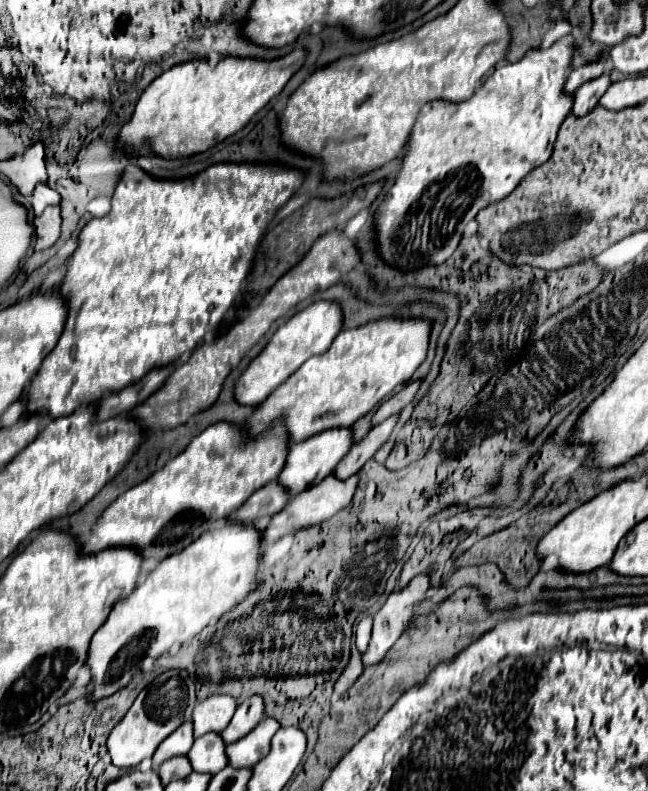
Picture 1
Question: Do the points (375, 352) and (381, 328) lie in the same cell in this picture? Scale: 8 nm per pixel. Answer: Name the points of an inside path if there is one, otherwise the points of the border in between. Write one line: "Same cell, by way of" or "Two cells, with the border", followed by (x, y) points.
Same cell, by way of (376, 352)

